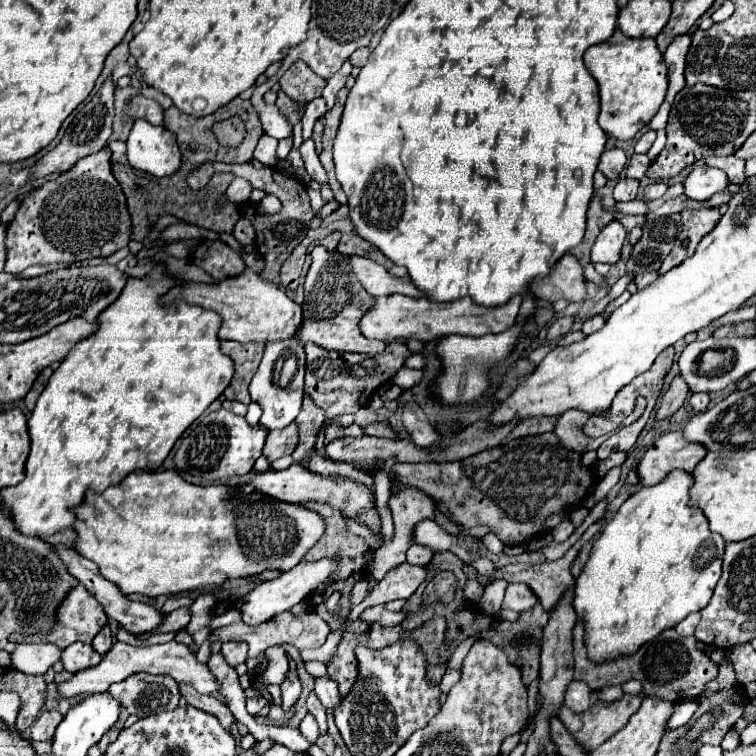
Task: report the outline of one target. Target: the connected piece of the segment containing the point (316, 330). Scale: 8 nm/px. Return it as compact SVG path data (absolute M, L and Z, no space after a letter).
M315 247L311 251L313 263L305 277L305 301L303 301L303 323L297 329L297 339L301 343L311 341L329 351L349 351L349 353L381 353L385 343L365 339L357 327L365 307L373 303L373 297L349 275L349 259L339 251L329 251L325 247Z

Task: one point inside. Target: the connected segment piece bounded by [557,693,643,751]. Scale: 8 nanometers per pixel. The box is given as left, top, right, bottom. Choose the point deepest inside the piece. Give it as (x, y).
(597, 724)

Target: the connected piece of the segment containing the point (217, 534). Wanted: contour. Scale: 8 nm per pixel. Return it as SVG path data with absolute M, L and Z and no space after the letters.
M157 469L153 473L149 473L149 471L133 471L129 477L123 479L121 485L109 487L103 493L87 493L85 503L75 509L75 515L77 515L75 531L79 535L77 537L77 551L83 557L95 561L99 565L101 575L105 579L117 583L125 595L141 593L141 595L147 595L147 597L161 597L161 595L169 597L169 595L179 595L179 593L185 593L185 591L195 591L195 589L201 589L201 587L221 587L229 579L259 575L261 571L267 571L267 569L289 571L297 563L301 563L303 557L307 555L305 543L313 547L325 533L325 517L321 517L319 513L315 513L315 511L311 511L311 509L307 509L303 505L293 505L293 503L285 503L285 501L279 501L279 499L271 499L269 495L263 495L263 493L257 493L257 491L241 493L241 487L231 487L231 485L209 485L209 487L191 485L173 469Z

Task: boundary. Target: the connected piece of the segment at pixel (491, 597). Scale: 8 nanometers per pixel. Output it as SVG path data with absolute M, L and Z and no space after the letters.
M497 580L488 585L479 602L483 613L495 615L501 608L508 583L504 580Z

